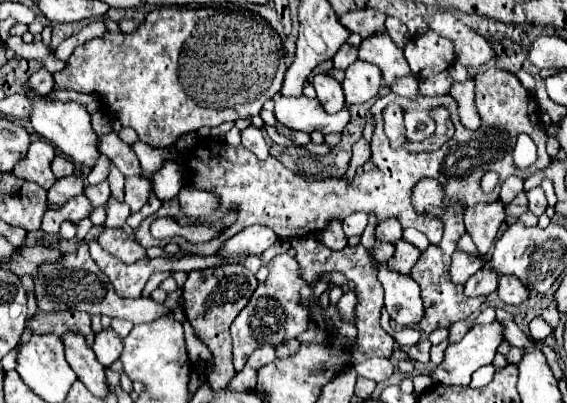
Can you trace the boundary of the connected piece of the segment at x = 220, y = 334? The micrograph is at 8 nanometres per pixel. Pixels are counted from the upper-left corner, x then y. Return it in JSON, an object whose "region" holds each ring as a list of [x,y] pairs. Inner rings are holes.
{"region":[[[228,264],[218,268],[204,268],[194,270],[188,274],[188,280],[182,288],[182,296],[186,298],[184,312],[188,322],[192,324],[194,332],[200,336],[200,340],[212,350],[214,354],[214,370],[208,376],[210,386],[226,386],[230,378],[234,376],[232,366],[232,342],[230,342],[230,324],[238,316],[238,312],[246,306],[248,298],[256,290],[258,280],[252,272],[246,270],[244,264]]]}

